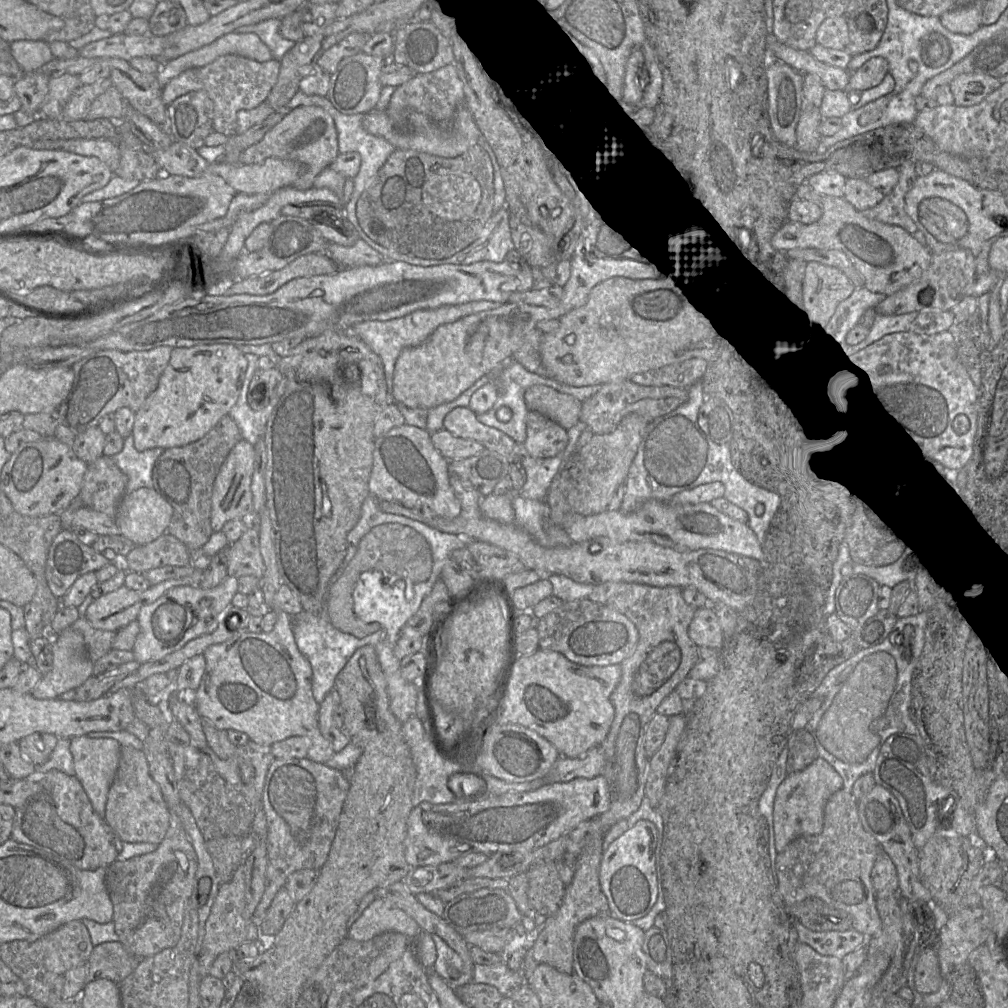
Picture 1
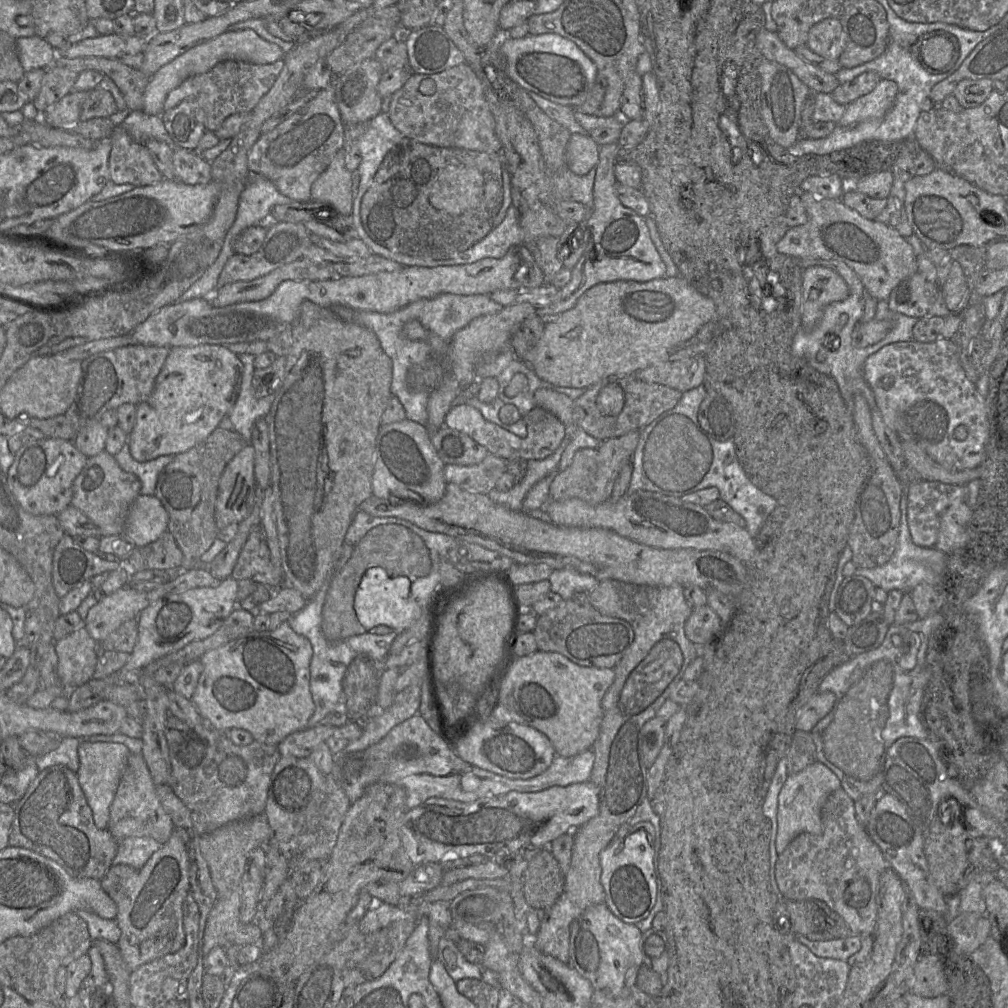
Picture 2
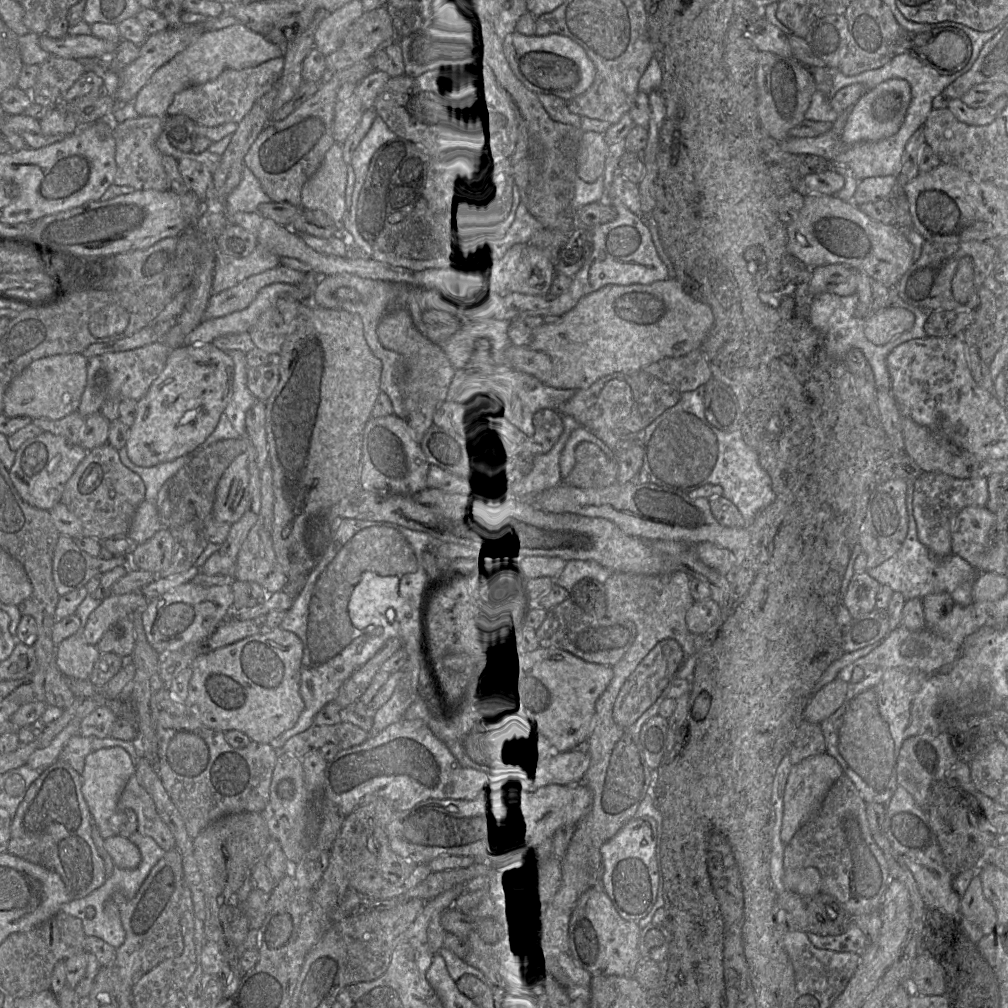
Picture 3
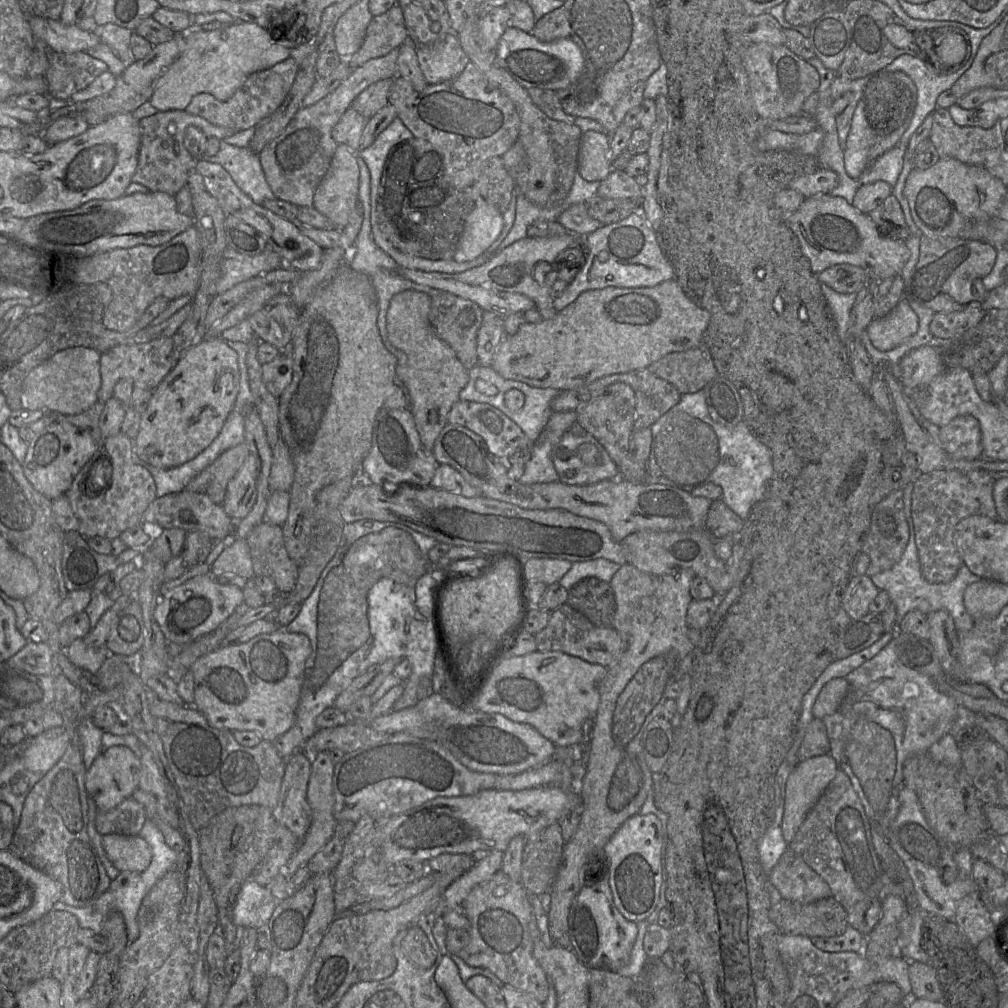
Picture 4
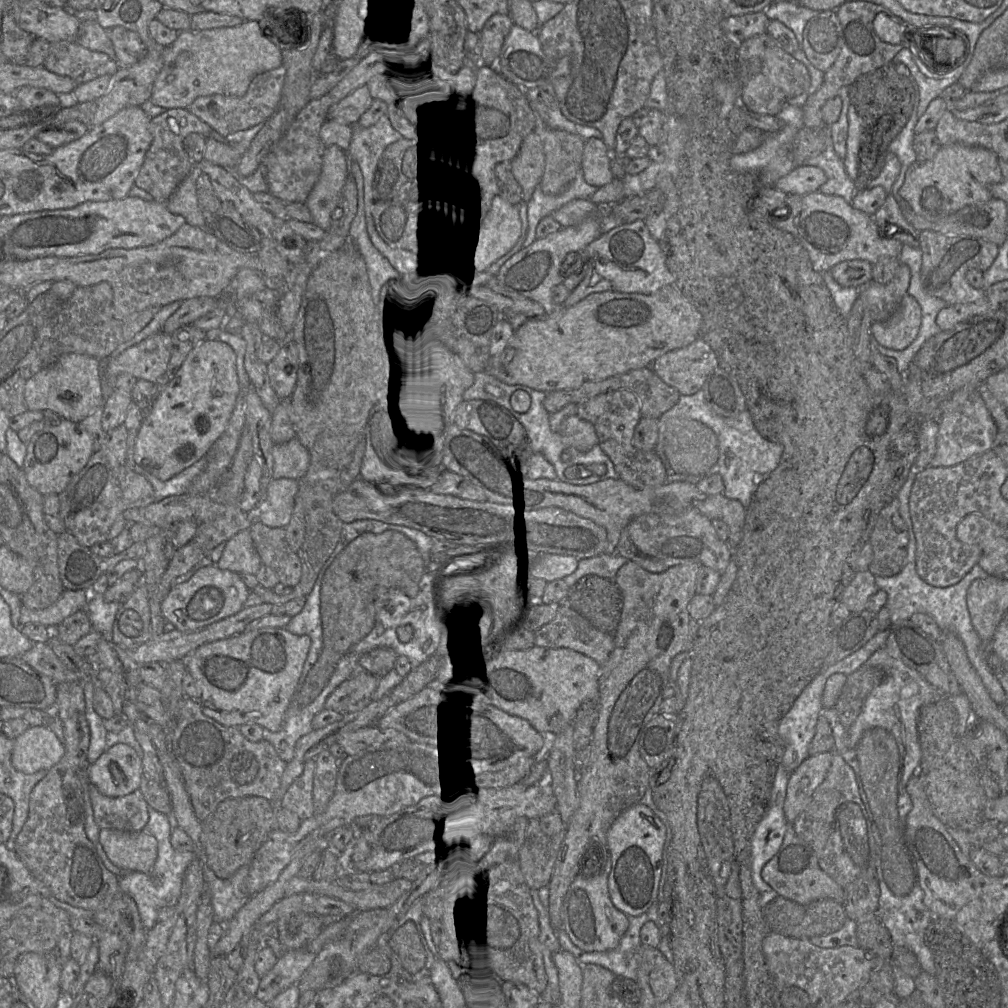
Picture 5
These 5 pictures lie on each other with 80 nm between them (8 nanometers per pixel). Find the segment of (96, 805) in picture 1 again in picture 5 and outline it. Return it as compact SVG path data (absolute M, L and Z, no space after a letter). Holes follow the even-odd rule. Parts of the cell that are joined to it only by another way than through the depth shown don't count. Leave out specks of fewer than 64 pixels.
M120 744L107 749L88 767L85 775L103 795L123 797L138 791L142 760L131 747Z

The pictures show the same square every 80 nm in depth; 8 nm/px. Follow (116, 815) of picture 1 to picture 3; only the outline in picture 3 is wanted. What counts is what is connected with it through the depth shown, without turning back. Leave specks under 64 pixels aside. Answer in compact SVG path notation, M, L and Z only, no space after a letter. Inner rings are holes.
M135 775L129 778L119 796L117 809L133 810L137 817L137 832L154 839L164 851L176 848L174 835L159 816L152 797Z

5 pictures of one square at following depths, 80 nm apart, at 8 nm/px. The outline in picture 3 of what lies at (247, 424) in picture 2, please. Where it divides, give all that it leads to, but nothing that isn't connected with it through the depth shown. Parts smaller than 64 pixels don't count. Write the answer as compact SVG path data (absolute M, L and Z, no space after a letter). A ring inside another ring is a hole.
M229 350L227 353L234 362L234 391L225 414L241 437L247 436L246 413L258 400L248 388L247 353L240 350Z

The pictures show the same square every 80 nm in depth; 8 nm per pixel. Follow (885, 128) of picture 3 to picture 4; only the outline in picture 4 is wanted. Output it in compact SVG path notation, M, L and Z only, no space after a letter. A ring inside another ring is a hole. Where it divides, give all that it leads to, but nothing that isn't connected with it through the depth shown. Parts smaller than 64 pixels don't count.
M859 99L855 108L844 149L844 164L847 174L859 180L871 160L880 157L895 147L908 128L913 111L907 115L901 127L887 136L878 136L870 127L865 116L865 103Z

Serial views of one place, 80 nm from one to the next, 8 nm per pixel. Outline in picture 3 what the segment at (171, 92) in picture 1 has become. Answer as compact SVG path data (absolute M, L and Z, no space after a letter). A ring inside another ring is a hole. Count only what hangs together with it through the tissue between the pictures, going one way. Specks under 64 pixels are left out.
M276 58L255 67L227 68L214 80L185 88L177 93L169 105L167 115L185 115L198 125L217 127L222 124L240 123L251 111L256 101L269 92L282 75L285 59Z

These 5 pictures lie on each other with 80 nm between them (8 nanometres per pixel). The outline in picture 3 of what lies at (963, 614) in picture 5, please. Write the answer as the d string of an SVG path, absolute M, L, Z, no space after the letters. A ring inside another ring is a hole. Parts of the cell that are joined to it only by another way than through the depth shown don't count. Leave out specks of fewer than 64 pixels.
M913 515L908 516L908 532L906 538L895 555L866 573L880 585L889 586L893 592L904 595L905 599L923 598L932 593L951 593L963 582L973 581L976 577L972 566L959 556L949 555L946 558L935 559L928 549L920 543L917 537L916 523Z

